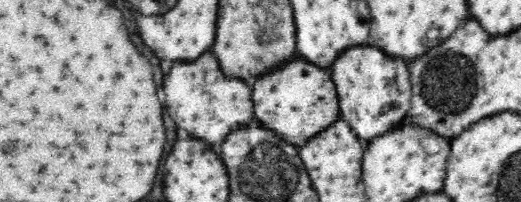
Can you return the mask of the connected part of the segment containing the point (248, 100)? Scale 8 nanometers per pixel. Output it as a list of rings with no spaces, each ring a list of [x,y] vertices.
[[[211,50],[192,63],[173,63],[164,78],[163,106],[175,120],[175,124],[189,132],[189,136],[201,139],[217,155],[226,136],[235,129],[242,129],[255,121],[252,87],[241,79],[229,79],[221,73],[217,59]]]

